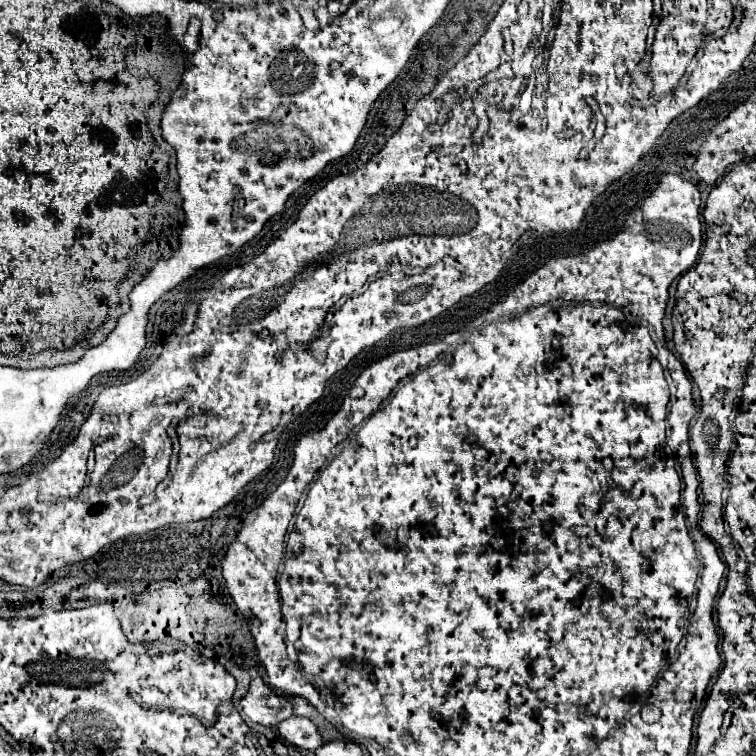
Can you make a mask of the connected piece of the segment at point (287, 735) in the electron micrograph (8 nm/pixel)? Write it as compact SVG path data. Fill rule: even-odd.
M290 716L288 720L280 722L278 734L286 742L290 742L298 748L304 748L304 750L316 750L324 744L316 726L308 718L300 718L300 716Z

